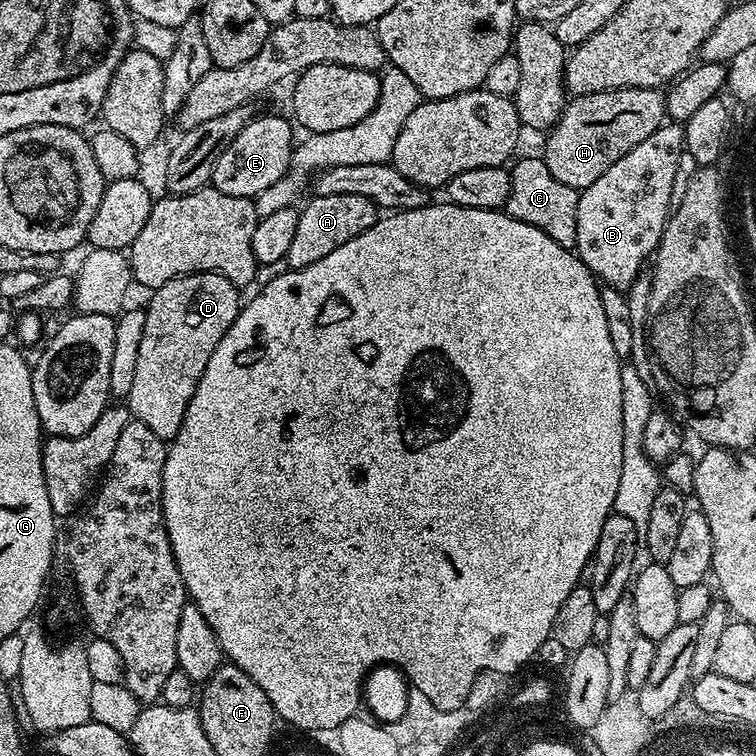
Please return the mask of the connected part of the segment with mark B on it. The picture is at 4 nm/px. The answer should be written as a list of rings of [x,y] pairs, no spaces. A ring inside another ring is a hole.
[[[666,122],[658,130],[654,130],[654,134],[650,134],[650,138],[646,138],[646,142],[634,146],[634,150],[630,150],[630,154],[624,155],[623,158],[618,158],[618,162],[614,162],[614,166],[610,166],[610,170],[606,170],[606,174],[602,174],[602,178],[598,178],[598,182],[590,182],[590,186],[580,192],[580,197],[578,198],[578,238],[576,239],[574,251],[579,256],[580,261],[592,271],[592,275],[596,277],[601,285],[627,290],[645,271],[644,263],[647,260],[649,263],[653,259],[656,247],[660,244],[660,239],[664,233],[664,228],[668,225],[670,190],[674,186],[674,174],[678,171],[678,158],[682,158],[685,150],[683,127],[676,122]]]

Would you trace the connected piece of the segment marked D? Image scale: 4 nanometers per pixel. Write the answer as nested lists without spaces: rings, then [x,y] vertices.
[[[192,272],[189,276],[179,276],[166,282],[151,293],[152,301],[146,304],[146,330],[142,330],[142,346],[138,346],[138,367],[134,370],[134,383],[130,385],[130,394],[126,403],[132,412],[132,418],[142,422],[149,430],[154,430],[158,438],[170,442],[186,418],[186,406],[198,390],[202,370],[214,354],[214,346],[222,342],[222,334],[230,330],[234,318],[238,318],[242,307],[241,289],[217,272]]]

